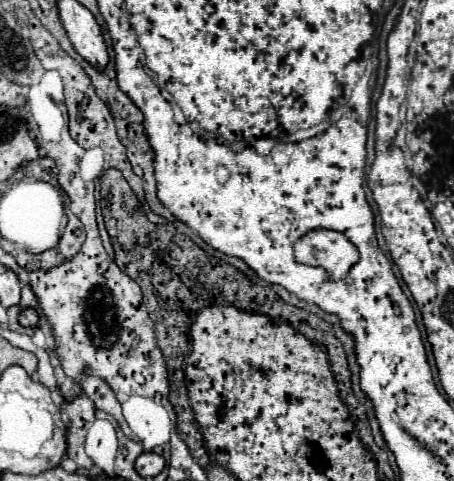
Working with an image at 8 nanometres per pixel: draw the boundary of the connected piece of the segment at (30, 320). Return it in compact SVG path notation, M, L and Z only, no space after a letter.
M26 308L26 310L22 310L22 314L20 314L20 324L22 324L24 328L34 328L34 326L38 326L38 320L40 320L40 316L38 316L38 312L36 312L34 308Z

